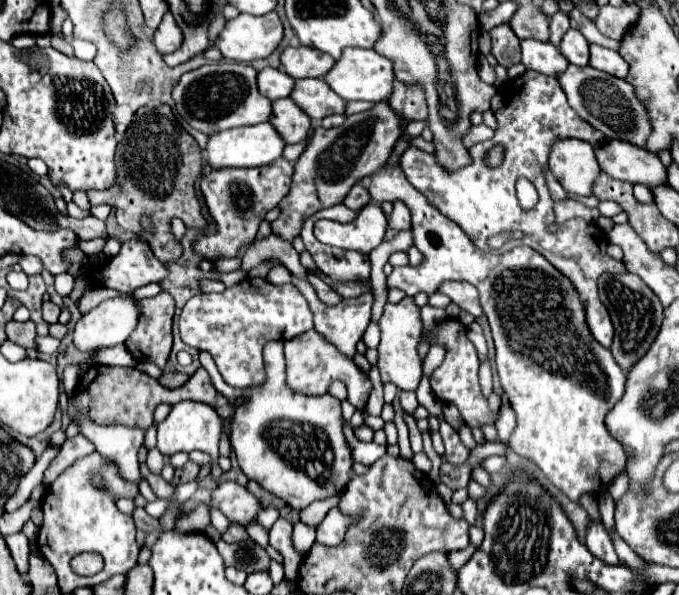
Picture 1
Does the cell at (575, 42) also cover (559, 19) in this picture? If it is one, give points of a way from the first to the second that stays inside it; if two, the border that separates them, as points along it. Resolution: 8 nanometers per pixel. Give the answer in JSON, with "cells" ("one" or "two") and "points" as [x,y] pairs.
{"cells":"two","points":[[558,47],[560,45],[560,42],[562,41],[562,38],[564,37],[564,34],[566,34],[566,32],[569,29],[571,29]]}

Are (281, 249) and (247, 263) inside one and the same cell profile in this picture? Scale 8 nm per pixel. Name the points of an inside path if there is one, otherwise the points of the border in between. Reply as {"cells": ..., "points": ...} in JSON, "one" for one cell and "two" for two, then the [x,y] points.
{"cells":"one","points":[[263,248]]}

